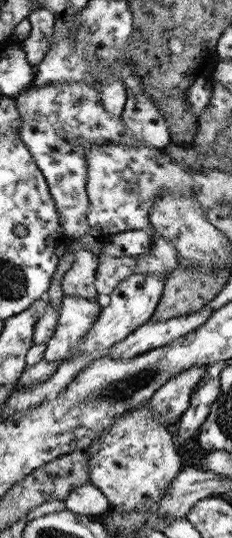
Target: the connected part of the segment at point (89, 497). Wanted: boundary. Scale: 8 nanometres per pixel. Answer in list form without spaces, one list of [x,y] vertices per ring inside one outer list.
[[[91,481],[69,493],[65,502],[65,508],[68,510],[93,517],[100,516],[112,508],[110,500],[106,499],[106,495],[99,488],[96,488]]]

